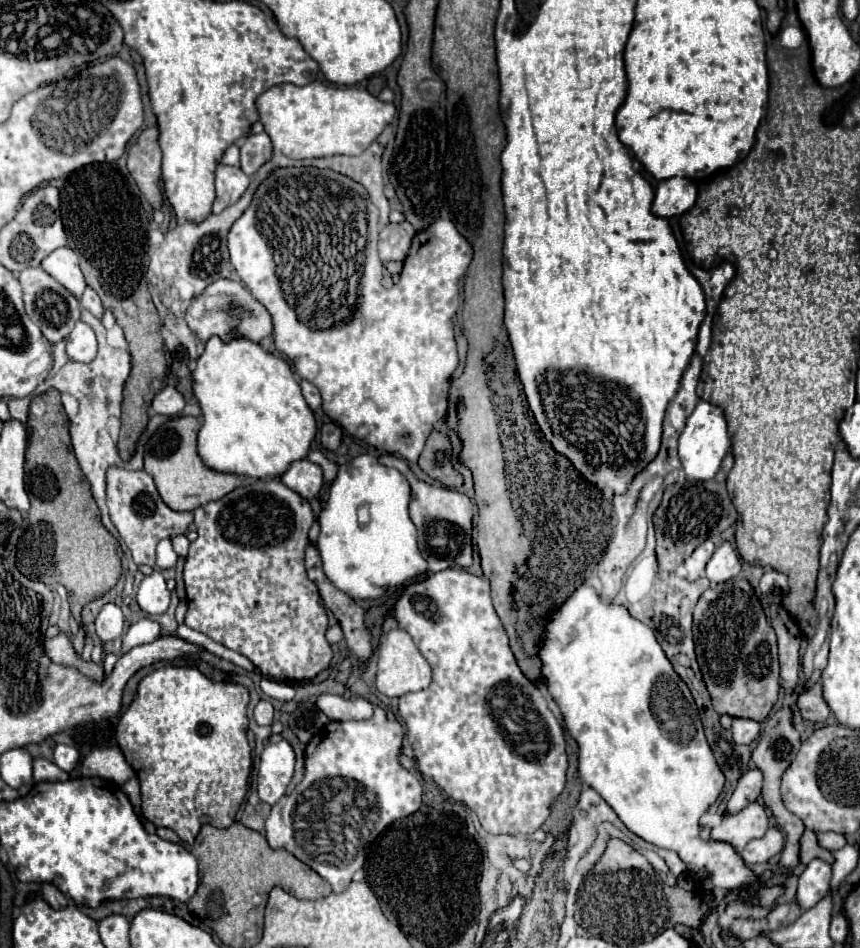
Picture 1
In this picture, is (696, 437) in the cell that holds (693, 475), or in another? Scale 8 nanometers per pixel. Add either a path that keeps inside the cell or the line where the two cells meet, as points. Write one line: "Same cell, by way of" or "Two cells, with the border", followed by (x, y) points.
Same cell, by way of (693, 457)

